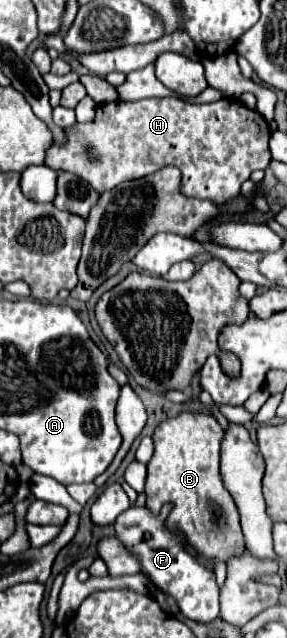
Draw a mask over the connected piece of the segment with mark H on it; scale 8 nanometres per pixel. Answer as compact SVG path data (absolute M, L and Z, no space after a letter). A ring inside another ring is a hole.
M151 97L139 101L105 103L97 107L97 117L93 123L77 123L77 127L67 129L67 137L67 145L59 147L57 143L53 143L53 147L49 147L45 165L51 169L63 169L81 175L81 179L89 181L89 185L99 193L109 191L123 181L151 175L163 165L175 165L181 169L181 191L187 197L225 203L239 193L241 183L249 179L255 169L267 169L271 161L271 131L267 121L257 111L231 97L223 97L213 103L189 103L179 97ZM87 153L95 155L97 159L91 161Z

